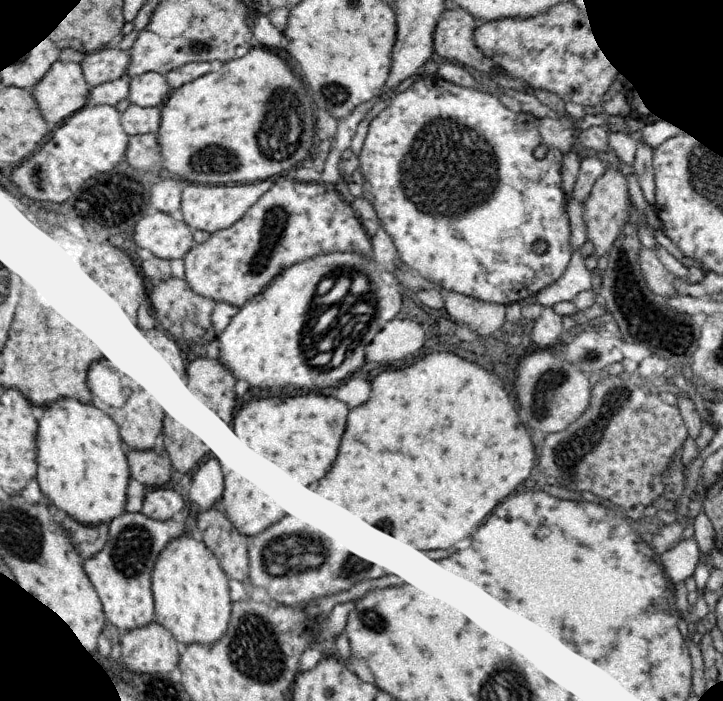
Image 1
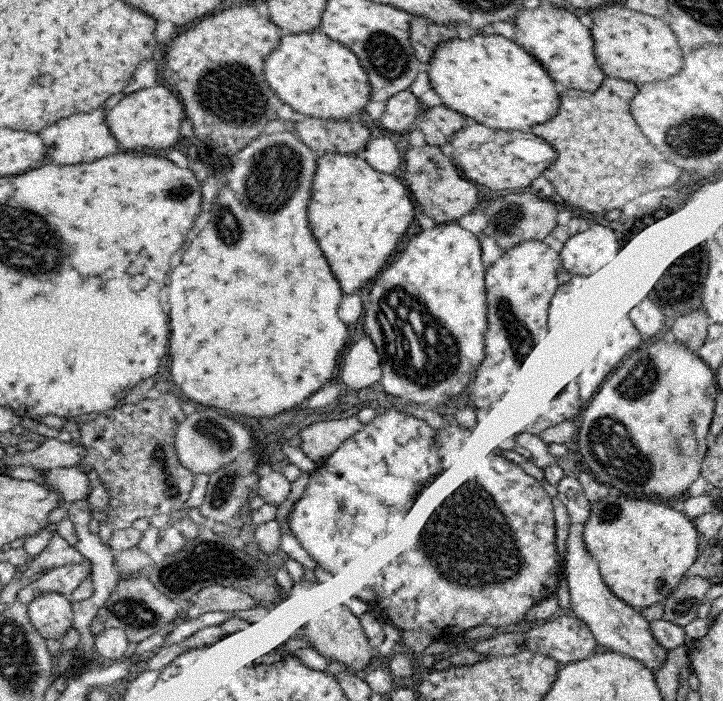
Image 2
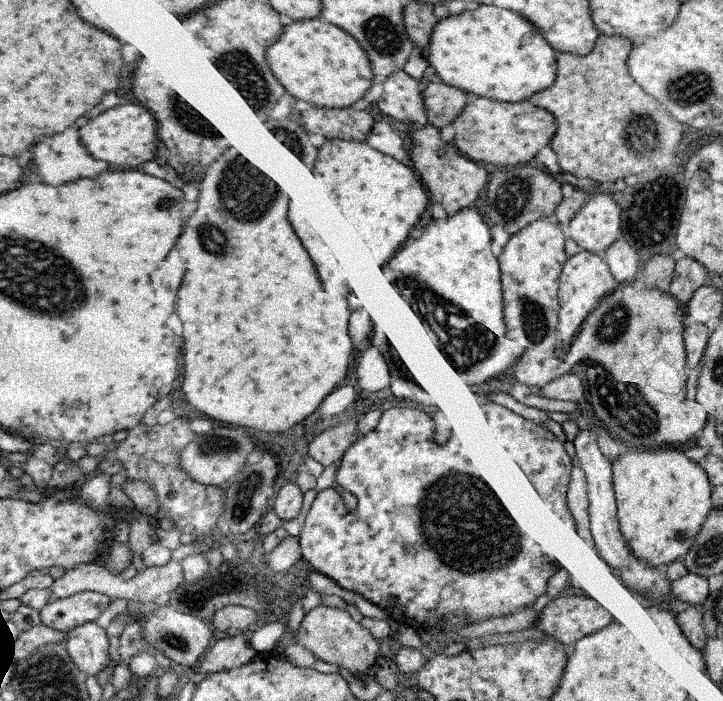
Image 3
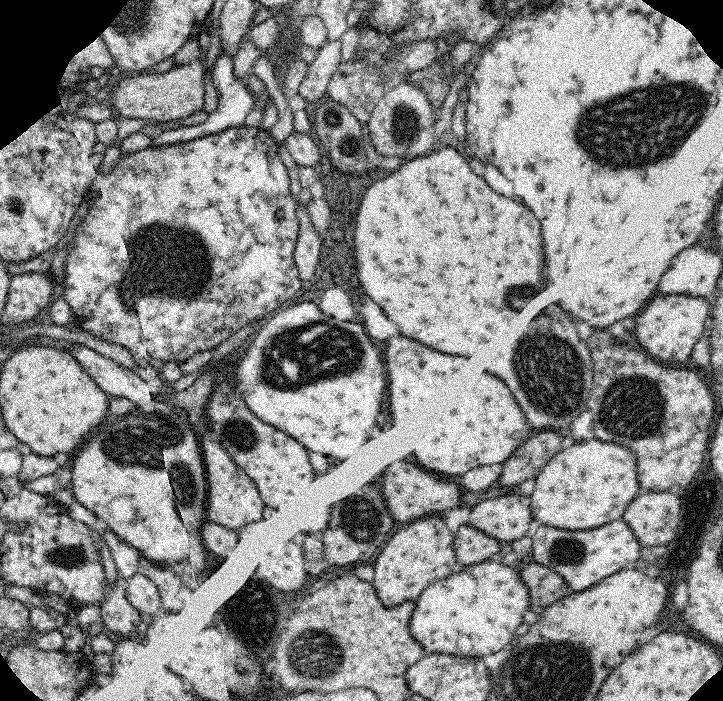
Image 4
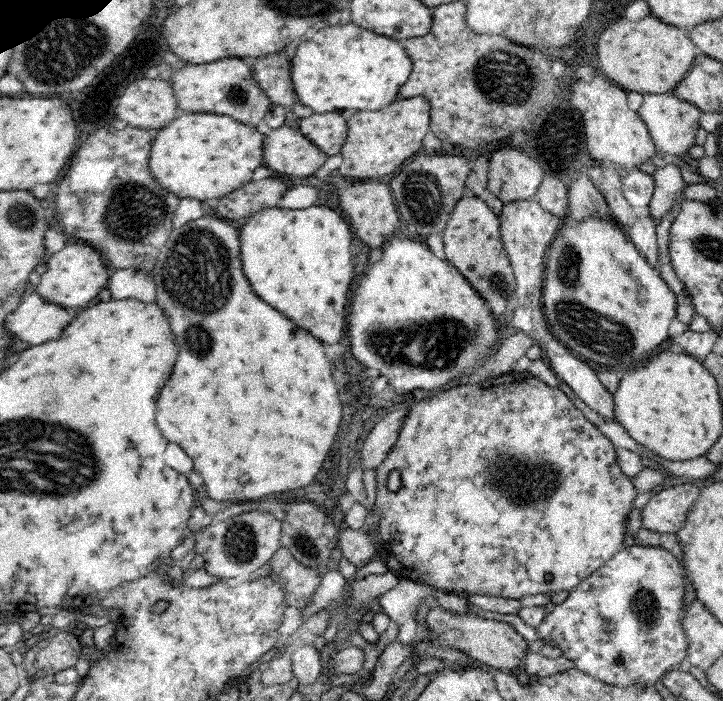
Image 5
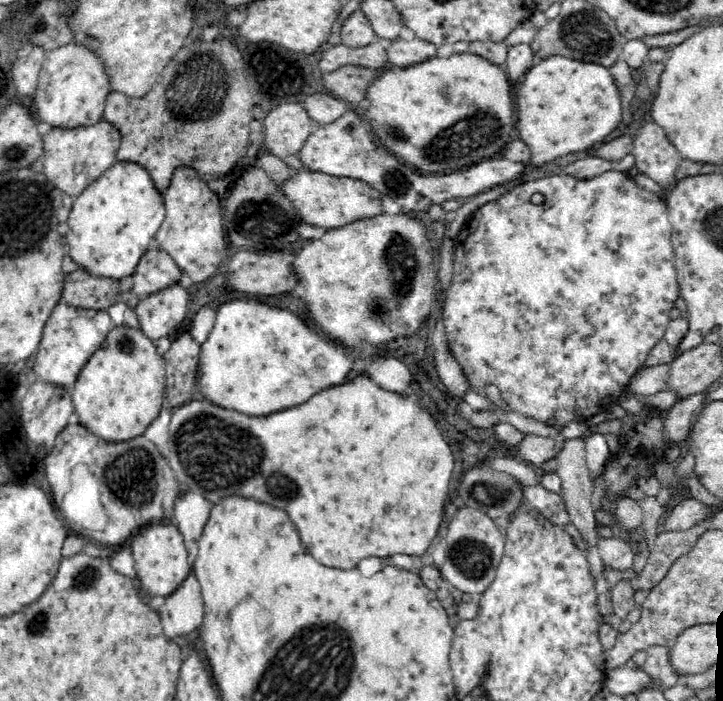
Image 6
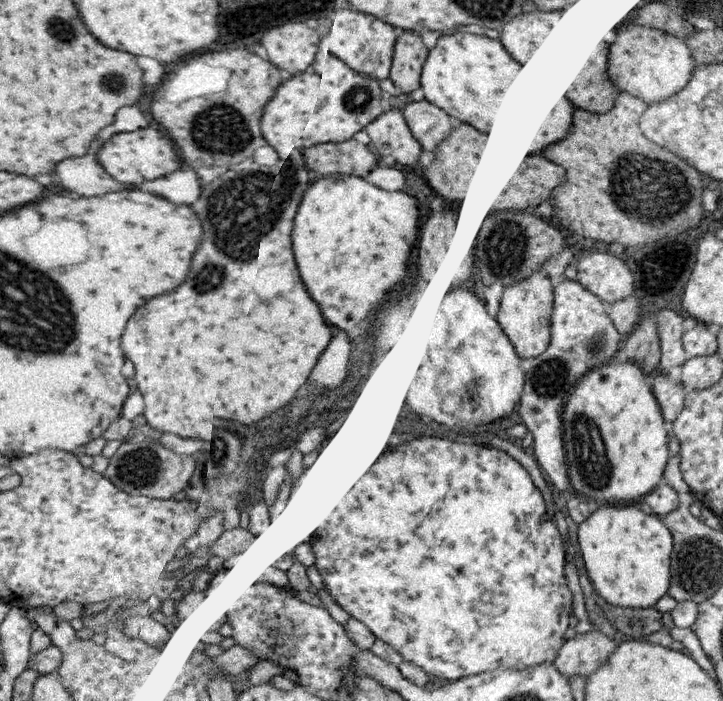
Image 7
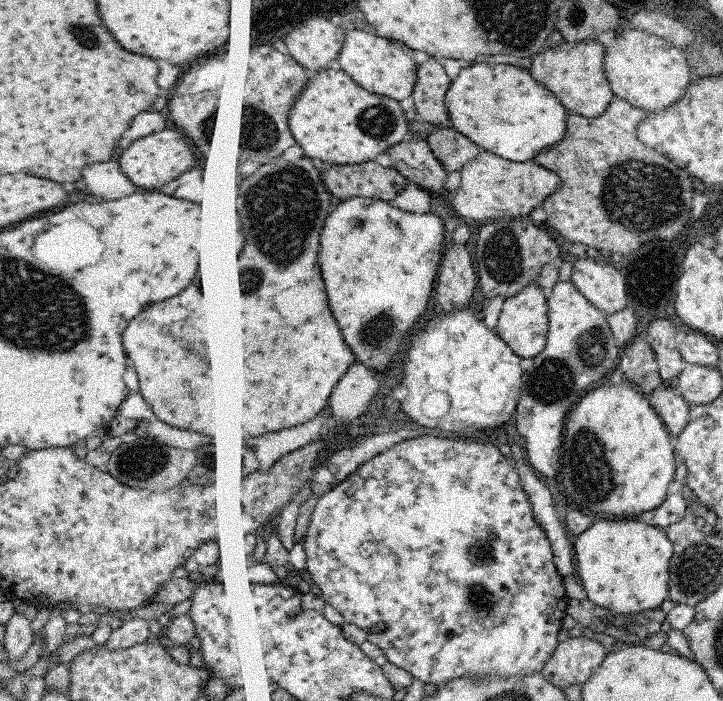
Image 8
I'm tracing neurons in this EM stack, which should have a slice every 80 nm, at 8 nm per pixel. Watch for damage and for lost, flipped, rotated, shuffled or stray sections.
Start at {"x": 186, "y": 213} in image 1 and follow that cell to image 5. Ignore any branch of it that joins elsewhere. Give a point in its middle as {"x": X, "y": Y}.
{"x": 526, "y": 232}

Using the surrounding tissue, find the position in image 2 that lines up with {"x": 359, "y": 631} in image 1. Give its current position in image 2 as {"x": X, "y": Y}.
{"x": 170, "y": 175}

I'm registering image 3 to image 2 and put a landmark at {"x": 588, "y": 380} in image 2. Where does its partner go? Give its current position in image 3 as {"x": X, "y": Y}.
{"x": 569, "y": 317}

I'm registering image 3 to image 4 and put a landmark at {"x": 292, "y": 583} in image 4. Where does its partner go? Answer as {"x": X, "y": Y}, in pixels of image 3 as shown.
{"x": 603, "y": 208}

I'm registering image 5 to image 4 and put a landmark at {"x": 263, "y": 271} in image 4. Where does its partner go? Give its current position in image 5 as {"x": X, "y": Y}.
{"x": 426, "y": 432}

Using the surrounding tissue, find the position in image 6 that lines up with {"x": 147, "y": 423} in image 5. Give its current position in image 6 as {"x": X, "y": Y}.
{"x": 322, "y": 573}

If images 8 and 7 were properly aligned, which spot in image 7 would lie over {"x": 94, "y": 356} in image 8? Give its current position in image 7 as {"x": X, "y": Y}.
{"x": 91, "y": 359}

